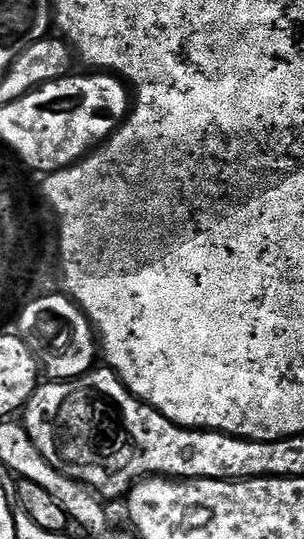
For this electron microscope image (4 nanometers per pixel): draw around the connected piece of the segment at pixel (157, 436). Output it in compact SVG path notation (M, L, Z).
M96 367L72 381L47 381L40 384L22 410L21 424L37 451L41 451L49 464L57 467L57 471L96 490L103 499L122 498L135 482L145 477L170 477L185 481L194 477L245 481L249 476L247 438L230 437L227 433L214 433L211 429L183 429L174 425L153 406L134 397L110 367Z

